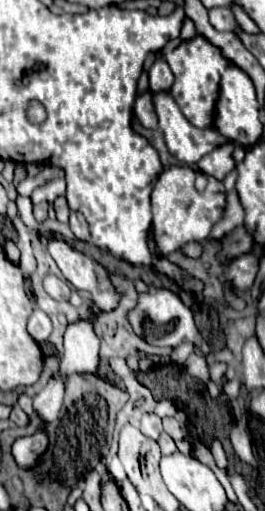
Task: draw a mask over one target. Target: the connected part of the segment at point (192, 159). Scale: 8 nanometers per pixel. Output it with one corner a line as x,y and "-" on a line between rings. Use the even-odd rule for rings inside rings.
153,93
153,99
159,117
159,129
165,135
169,153
179,161
195,165
203,155
227,141
213,129
199,129
191,125
169,93

